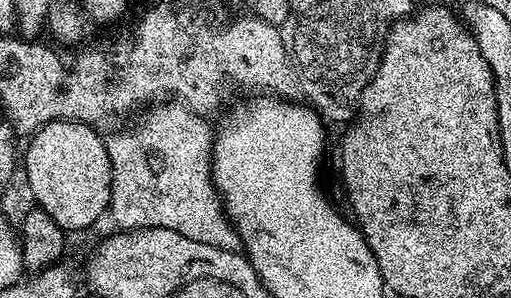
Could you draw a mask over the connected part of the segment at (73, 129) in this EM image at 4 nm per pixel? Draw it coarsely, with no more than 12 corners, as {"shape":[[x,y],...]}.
{"shape":[[56,119],[27,140],[22,175],[65,232],[105,218],[108,144]]}

